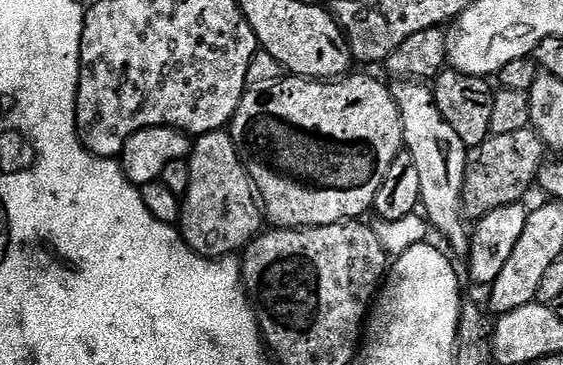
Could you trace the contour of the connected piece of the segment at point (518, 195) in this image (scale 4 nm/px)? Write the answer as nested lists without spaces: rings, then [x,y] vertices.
[[[531,127],[514,131],[510,135],[489,135],[481,145],[471,146],[464,177],[464,206],[467,216],[479,219],[498,207],[523,202],[528,188],[537,184],[540,170],[546,161],[544,153],[546,154],[545,143]]]

